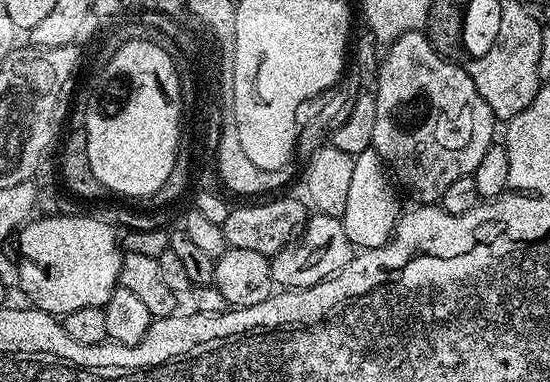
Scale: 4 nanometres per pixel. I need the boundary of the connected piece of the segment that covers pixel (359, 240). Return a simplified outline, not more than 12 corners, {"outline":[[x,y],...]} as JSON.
{"outline":[[380,154],[354,157],[340,219],[355,249],[390,241],[399,193]]}

